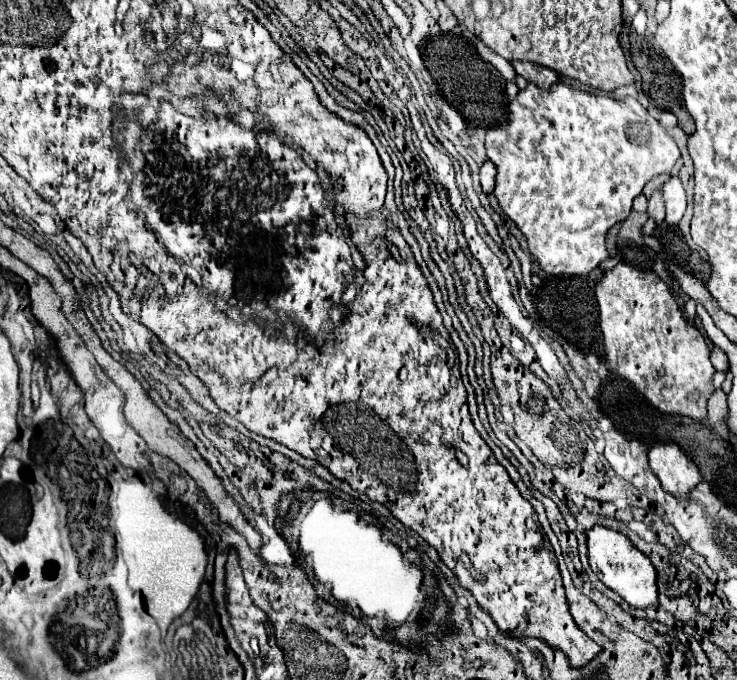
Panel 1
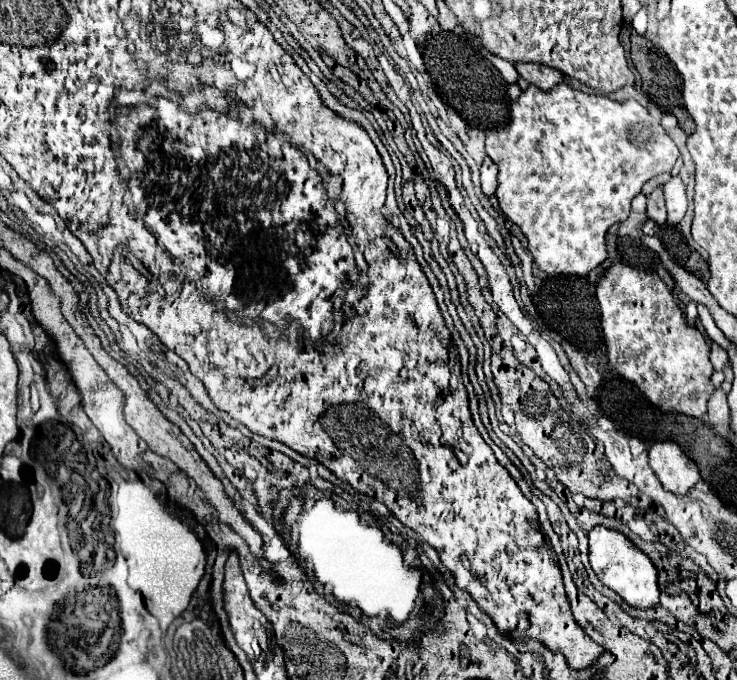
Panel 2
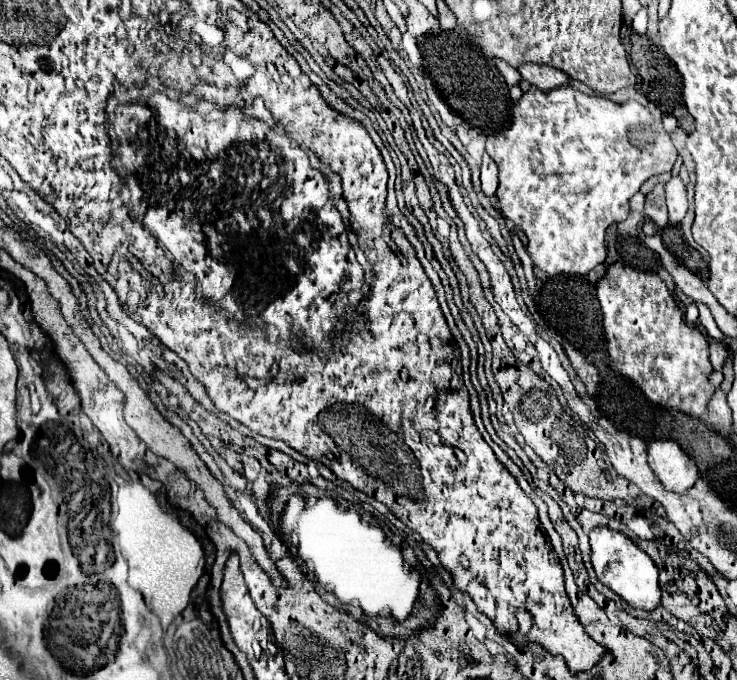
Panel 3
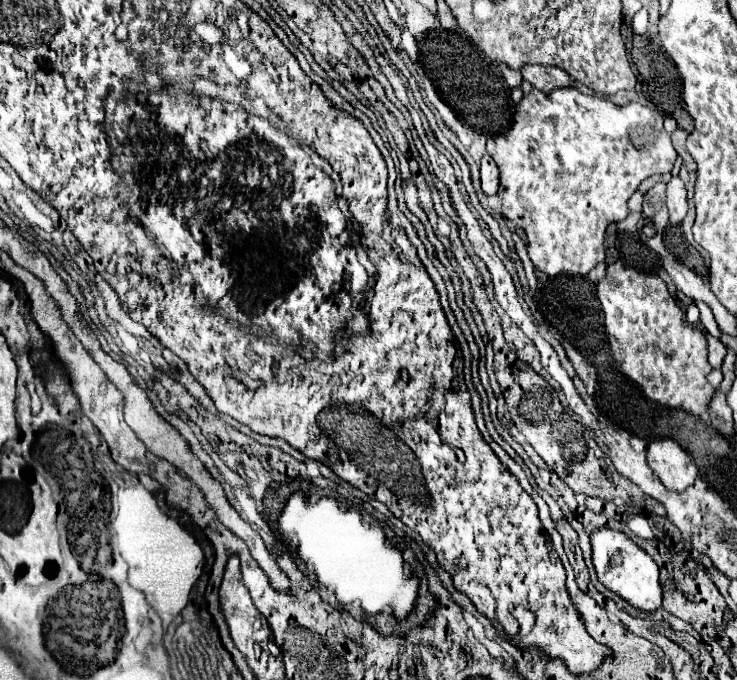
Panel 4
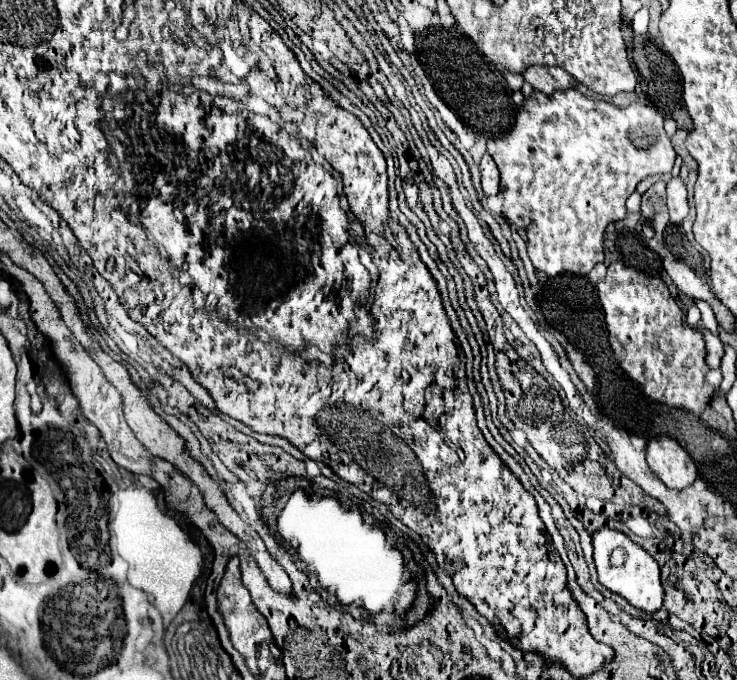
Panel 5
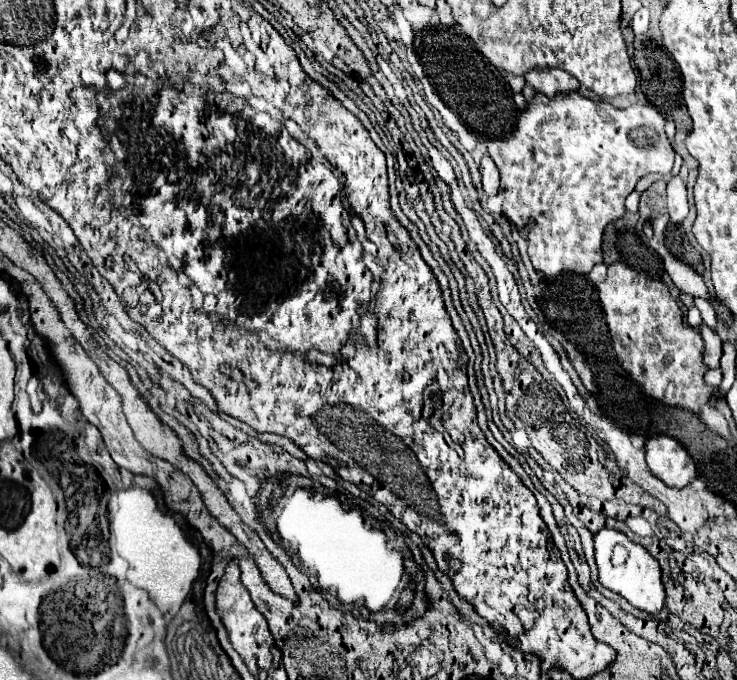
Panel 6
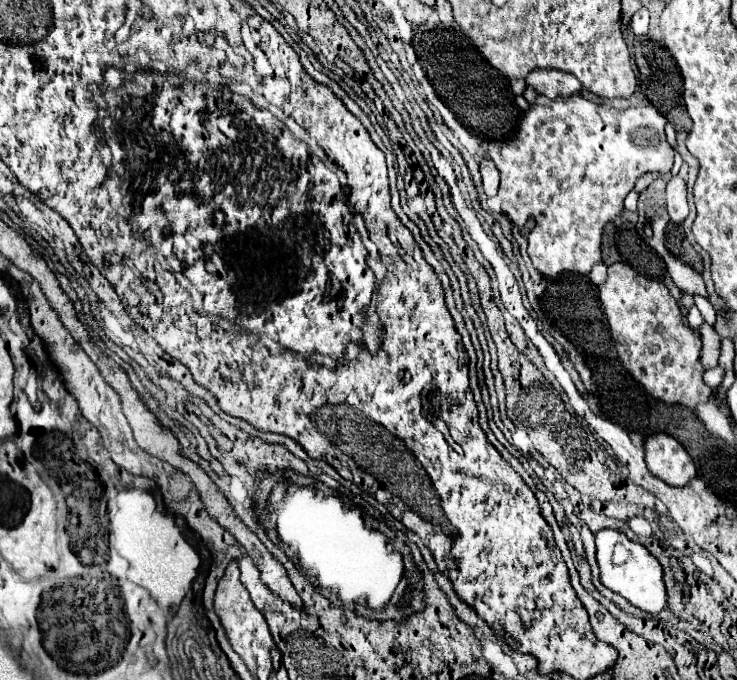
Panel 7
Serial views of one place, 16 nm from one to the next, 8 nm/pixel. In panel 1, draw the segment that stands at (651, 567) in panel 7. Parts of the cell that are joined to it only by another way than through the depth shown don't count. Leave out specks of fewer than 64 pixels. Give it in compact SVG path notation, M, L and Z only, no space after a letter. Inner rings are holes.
M594 526L592 530L586 532L586 536L588 536L590 566L604 586L620 594L630 606L648 608L658 604L658 586L656 586L658 572L652 566L652 562L634 544L630 544L630 540L624 534L604 526Z

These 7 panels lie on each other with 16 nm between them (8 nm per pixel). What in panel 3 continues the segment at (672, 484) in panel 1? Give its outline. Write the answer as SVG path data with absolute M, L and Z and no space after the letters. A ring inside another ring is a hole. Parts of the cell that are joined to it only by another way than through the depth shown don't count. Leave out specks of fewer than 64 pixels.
M656 440L648 446L648 464L660 482L672 492L686 492L698 480L694 460L674 442Z

